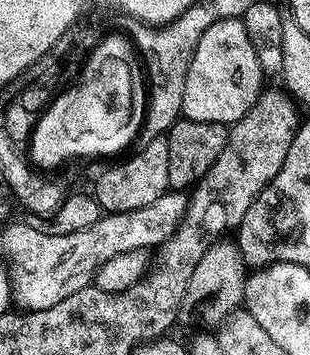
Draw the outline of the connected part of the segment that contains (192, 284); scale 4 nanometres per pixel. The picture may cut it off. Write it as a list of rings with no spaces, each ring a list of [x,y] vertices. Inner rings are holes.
[[[218,241],[203,255],[187,281],[187,293],[183,293],[181,310],[177,312],[177,323],[185,327],[220,328],[225,318],[242,306],[245,297],[247,271],[236,244]]]

